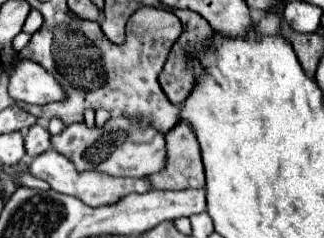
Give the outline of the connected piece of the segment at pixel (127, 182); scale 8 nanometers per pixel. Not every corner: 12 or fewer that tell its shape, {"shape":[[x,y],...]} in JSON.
{"shape":[[55,149],[29,165],[57,193],[89,207],[151,191],[149,179],[75,169]]}

